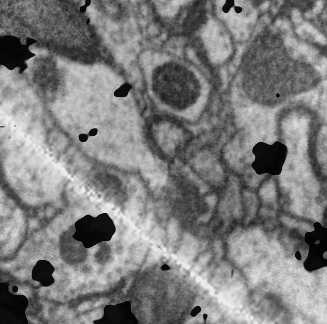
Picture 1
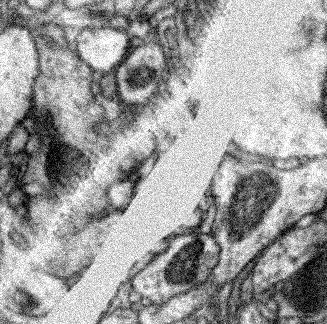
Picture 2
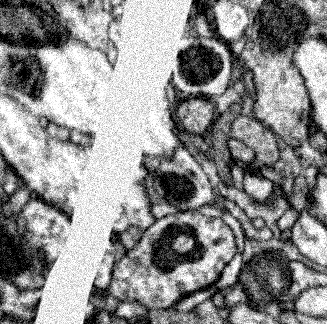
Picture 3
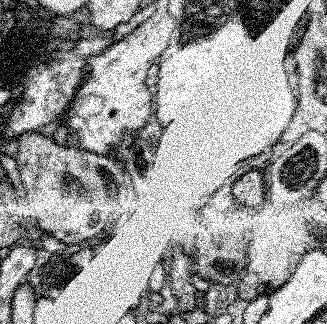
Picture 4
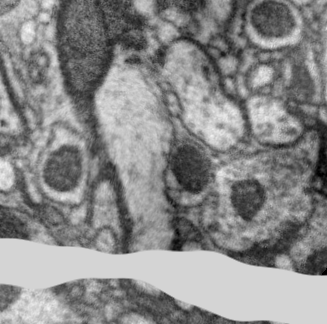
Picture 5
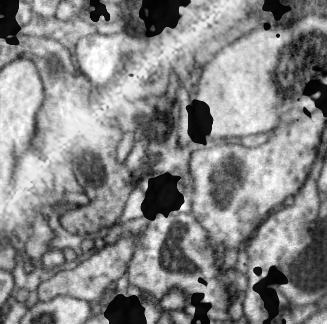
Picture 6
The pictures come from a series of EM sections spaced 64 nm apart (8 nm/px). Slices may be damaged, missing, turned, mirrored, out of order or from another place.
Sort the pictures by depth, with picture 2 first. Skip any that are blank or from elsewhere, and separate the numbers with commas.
2, 6, 4, 3, 1, 5

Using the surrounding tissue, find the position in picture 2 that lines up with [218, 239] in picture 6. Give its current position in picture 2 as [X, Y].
[231, 256]

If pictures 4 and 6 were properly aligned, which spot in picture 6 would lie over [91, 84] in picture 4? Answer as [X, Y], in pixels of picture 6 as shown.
[269, 202]

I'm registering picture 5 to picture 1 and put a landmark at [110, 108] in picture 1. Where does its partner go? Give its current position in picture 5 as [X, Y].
[122, 113]

